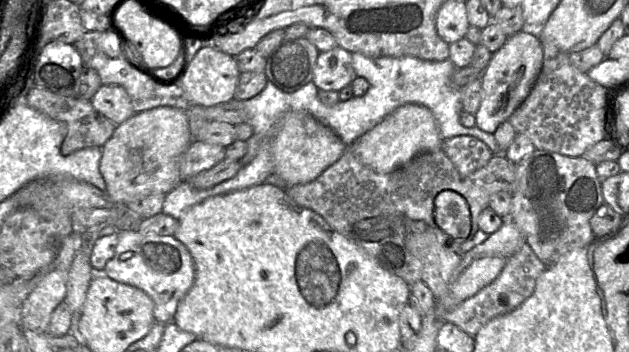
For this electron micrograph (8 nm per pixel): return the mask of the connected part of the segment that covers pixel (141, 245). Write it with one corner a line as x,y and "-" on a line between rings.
122,227
118,233
119,243
115,255
107,262
103,274
116,282
146,292
154,302
156,322
165,324
174,321
179,301
194,282
195,265
189,250
173,235
142,234
136,229

